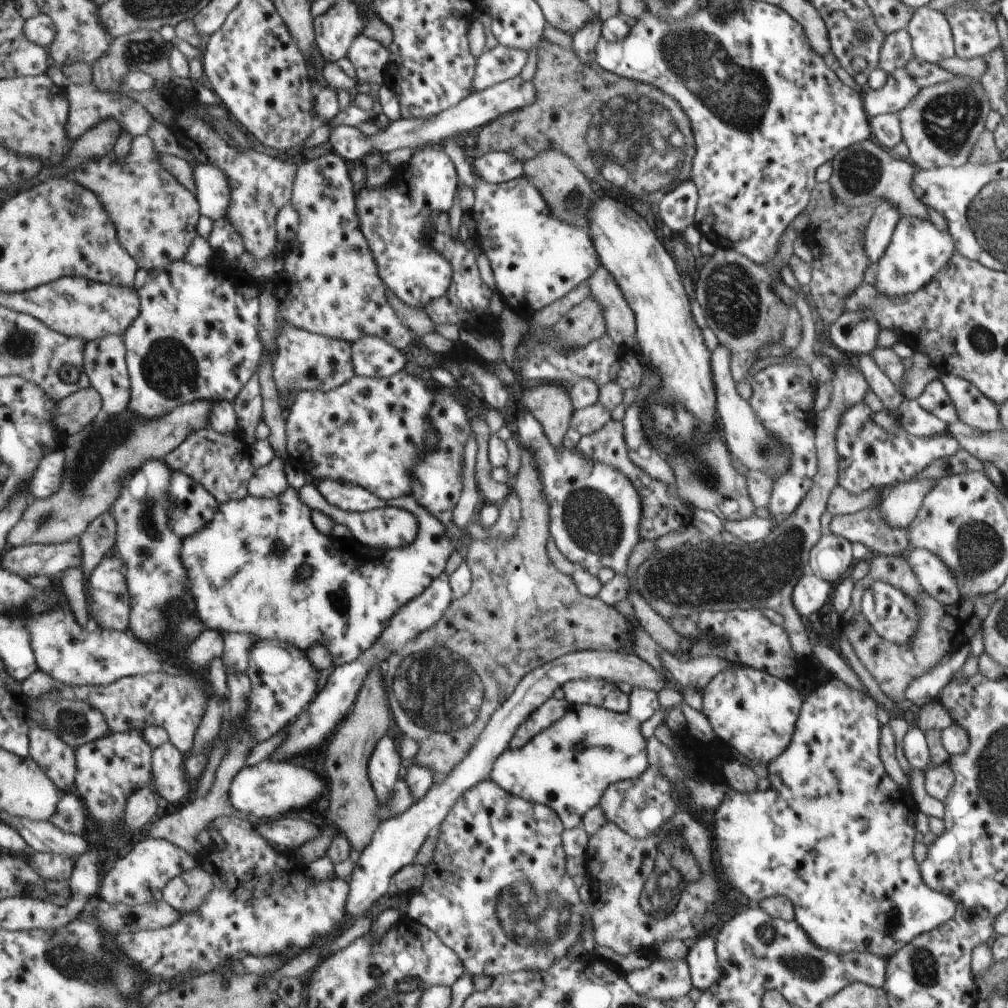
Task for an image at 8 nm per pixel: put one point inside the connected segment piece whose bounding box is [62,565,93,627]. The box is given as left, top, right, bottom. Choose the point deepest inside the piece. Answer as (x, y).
(72, 582)

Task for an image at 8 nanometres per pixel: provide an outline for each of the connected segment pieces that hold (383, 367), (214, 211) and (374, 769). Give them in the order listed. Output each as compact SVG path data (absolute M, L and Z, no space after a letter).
M365 335L353 344L353 370L362 377L388 377L403 370L404 352L398 351L382 338Z
M201 162L194 167L194 177L202 214L214 221L227 218L232 201L227 173L214 164Z
M385 735L376 742L367 768L369 782L379 799L381 808L384 808L387 801L391 801L395 780L398 779L399 764L401 764L401 760L397 756L395 744L389 735Z

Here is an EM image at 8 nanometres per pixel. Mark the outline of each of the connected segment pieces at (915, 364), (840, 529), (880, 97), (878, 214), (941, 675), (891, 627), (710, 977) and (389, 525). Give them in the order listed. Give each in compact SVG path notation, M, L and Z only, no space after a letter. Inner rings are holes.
M915 351L911 367L904 370L899 392L905 399L916 399L927 383L938 376L939 370L931 364L927 354Z
M878 505L850 515L832 515L828 529L849 542L863 544L872 554L904 555L909 550L907 528L891 528L881 518Z
M906 68L895 69L887 75L885 85L879 89L867 88L863 96L863 111L871 122L877 115L899 112L906 107L919 92L918 84L906 71Z
M886 201L875 206L875 213L864 228L862 236L863 247L869 257L869 262L875 264L883 256L884 248L889 244L899 217L893 205Z
M969 643L963 644L956 651L953 650L929 672L912 678L905 687L904 698L919 707L931 703L935 696L939 696L941 688L949 682L953 673L961 668L969 654Z
M877 581L869 586L864 583L862 609L868 623L874 628L882 639L897 645L908 645L917 630L918 606L904 591L897 589L892 584Z
M708 934L688 944L688 954L684 961L688 966L692 986L701 991L714 985L722 973L716 959L715 940Z
M313 484L305 485L300 489L302 501L312 510L322 510L326 512L335 523L344 524L350 530L353 539L359 544L372 549L396 549L408 544L416 537L418 526L416 518L408 511L399 507L379 507L361 513L344 511L337 507L334 502L328 501L318 486Z

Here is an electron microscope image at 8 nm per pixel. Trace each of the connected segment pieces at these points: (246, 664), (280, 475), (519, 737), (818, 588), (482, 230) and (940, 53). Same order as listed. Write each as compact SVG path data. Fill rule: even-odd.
M228 633L224 637L226 671L247 672L250 669L250 654L255 643L261 639L247 633Z
M277 455L271 464L258 469L248 486L250 494L262 499L281 496L290 487L285 467L284 460Z
M552 696L540 704L529 716L517 727L513 736L509 739L508 747L519 748L529 742L538 732L544 731L553 722L559 720L570 705L564 698L554 699Z
M806 571L792 590L792 605L797 610L797 614L809 616L817 612L825 604L829 590L831 585L828 582Z
M523 174L496 185L479 179L475 179L475 182L475 188L472 190L474 205L469 213L475 221L476 228L470 232L470 238L485 252L493 271L496 290L506 303L518 306L528 314L539 312L540 308L561 298L595 272L599 264L595 258L596 249L587 229L556 219L556 216L550 213L550 208L540 191Z
M927 6L917 7L905 30L910 36L911 48L915 59L935 63L943 60L943 58L951 58L954 55L954 44L950 26L943 13Z

